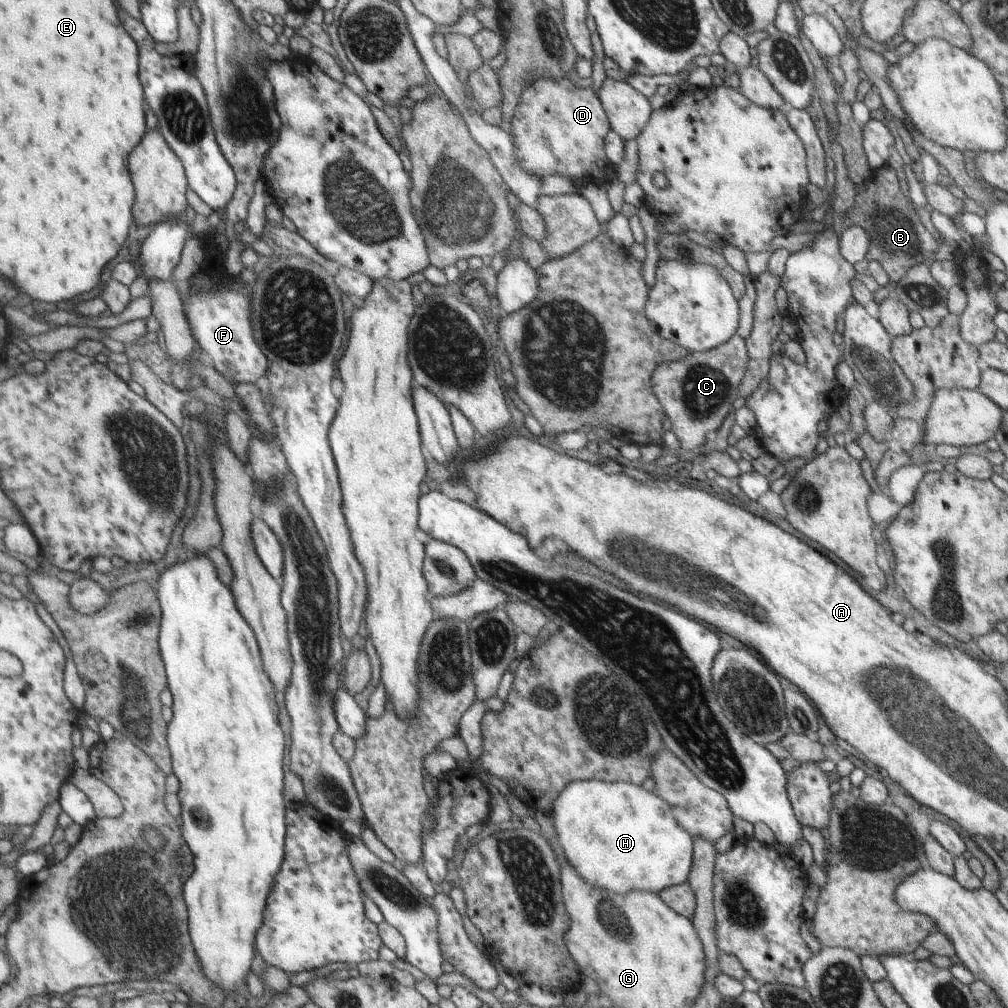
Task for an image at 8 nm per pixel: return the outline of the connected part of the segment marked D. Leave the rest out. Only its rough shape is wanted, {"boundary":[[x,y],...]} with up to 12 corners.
{"boundary":[[544,76],[510,120],[517,164],[601,180],[609,124],[592,87]]}

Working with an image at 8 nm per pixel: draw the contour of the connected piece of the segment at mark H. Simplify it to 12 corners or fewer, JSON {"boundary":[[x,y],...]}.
{"boundary":[[570,782],[549,812],[592,887],[659,894],[691,838],[660,795]]}

